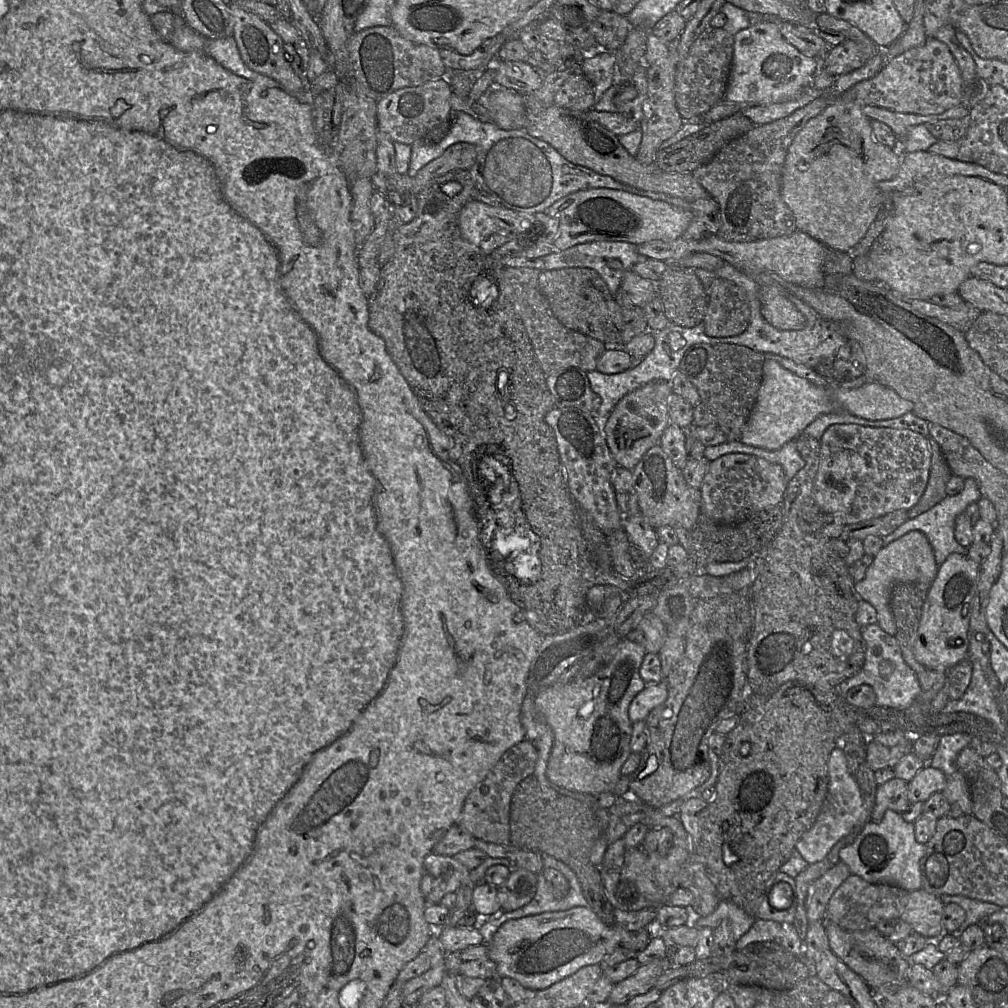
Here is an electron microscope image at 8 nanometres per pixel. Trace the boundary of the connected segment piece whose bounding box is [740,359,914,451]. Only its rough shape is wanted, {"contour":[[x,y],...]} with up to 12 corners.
{"contour":[[767,359],[740,442],[774,451],[823,414],[876,421],[911,401],[876,382],[820,386]]}

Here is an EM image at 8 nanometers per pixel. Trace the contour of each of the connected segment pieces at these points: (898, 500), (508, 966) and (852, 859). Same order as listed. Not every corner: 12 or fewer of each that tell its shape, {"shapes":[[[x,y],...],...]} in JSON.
{"shapes":[[[832,425],[813,501],[845,525],[909,510],[928,437]],[[590,907],[506,921],[499,978],[541,990],[600,964],[630,931]],[[889,809],[839,858],[870,883],[922,888],[925,845]]]}

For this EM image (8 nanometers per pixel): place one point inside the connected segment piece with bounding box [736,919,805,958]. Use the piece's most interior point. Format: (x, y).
(784, 934)

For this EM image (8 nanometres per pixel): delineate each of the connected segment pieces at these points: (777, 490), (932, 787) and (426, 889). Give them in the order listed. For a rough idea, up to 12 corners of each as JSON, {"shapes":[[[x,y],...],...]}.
{"shapes":[[[754,455],[710,461],[701,513],[730,525],[780,504],[783,468]],[[925,765],[908,782],[910,803],[941,792],[947,776]],[[432,852],[422,866],[428,904],[456,892],[469,870],[453,856]]]}

